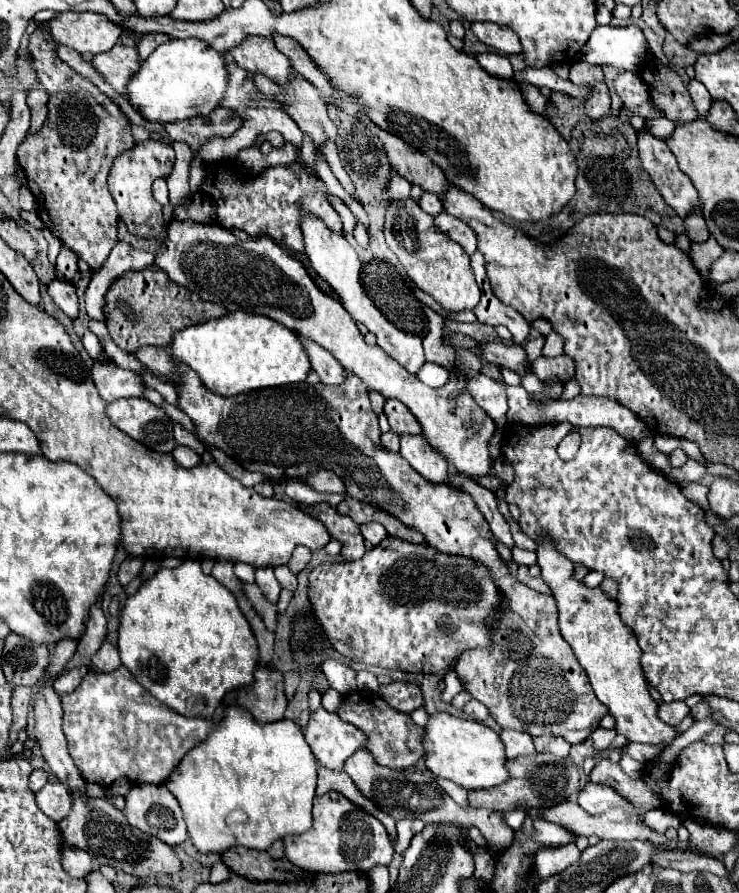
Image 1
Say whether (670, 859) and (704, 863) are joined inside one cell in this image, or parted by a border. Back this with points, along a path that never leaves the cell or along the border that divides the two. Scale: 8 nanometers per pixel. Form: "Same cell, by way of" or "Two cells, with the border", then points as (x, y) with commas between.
Same cell, by way of (687, 857)

